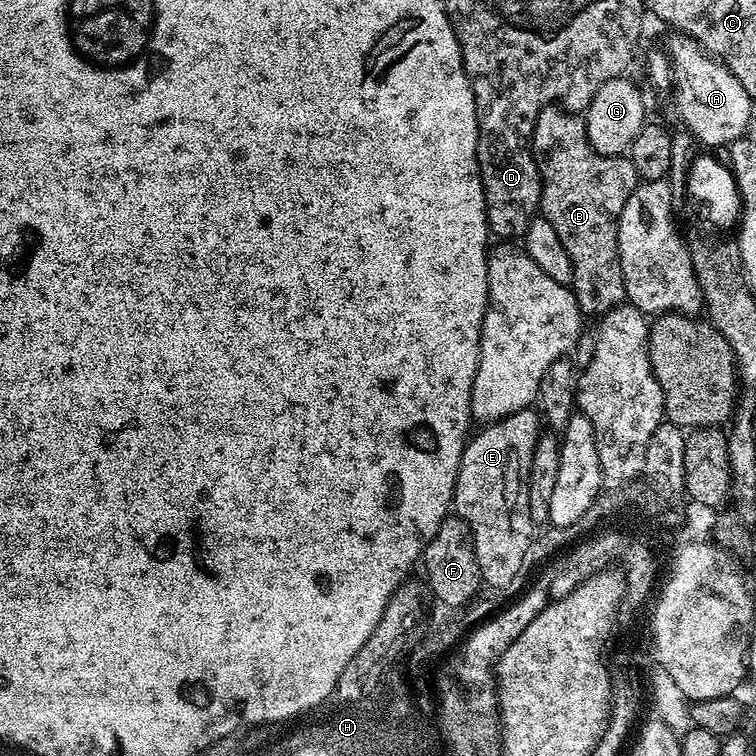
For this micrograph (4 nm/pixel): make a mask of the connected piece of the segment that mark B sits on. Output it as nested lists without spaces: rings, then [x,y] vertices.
[[[559,106],[543,108],[538,114],[536,125],[532,131],[532,154],[536,160],[541,176],[541,200],[539,211],[554,226],[562,246],[566,246],[566,254],[570,254],[572,267],[571,289],[585,317],[599,318],[611,308],[625,303],[624,275],[622,262],[618,254],[618,222],[622,214],[622,206],[635,190],[638,177],[636,168],[627,155],[603,156],[598,154],[586,138],[586,126],[583,115],[565,112]]]

